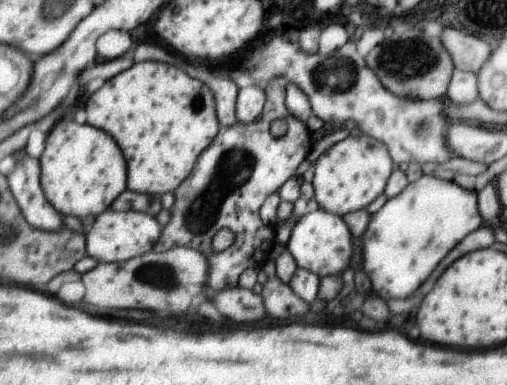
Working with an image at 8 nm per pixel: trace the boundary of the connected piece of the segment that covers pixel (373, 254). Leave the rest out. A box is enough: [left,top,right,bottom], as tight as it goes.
[361,175,482,299]

